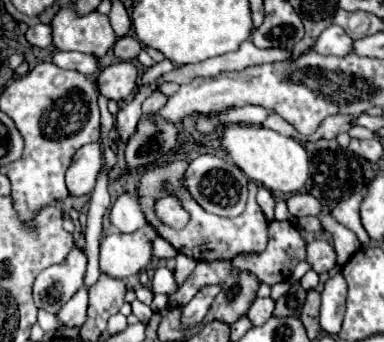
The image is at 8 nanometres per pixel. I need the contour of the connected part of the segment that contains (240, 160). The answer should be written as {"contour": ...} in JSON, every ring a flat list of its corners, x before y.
{"contour":[[224,125,218,141,222,149,228,153,228,159,240,167,250,181,264,185,270,191,280,191,280,193,296,193,304,187,308,179,308,155,304,147,292,139,284,137,272,129,266,129,262,125]]}

